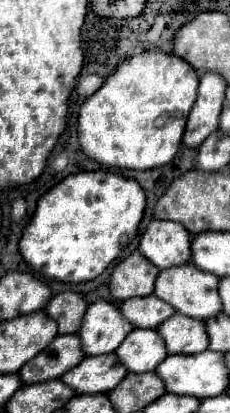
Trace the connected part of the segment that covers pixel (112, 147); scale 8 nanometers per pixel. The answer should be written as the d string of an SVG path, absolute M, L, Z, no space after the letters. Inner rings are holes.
M149 49L125 59L79 107L81 151L99 165L115 169L145 171L167 165L179 151L197 85L197 71L173 53Z

